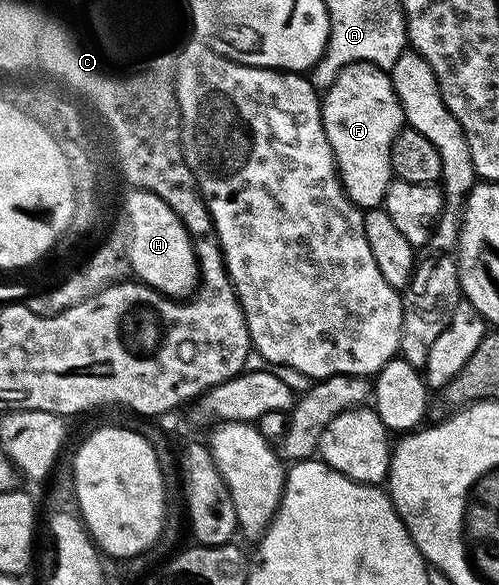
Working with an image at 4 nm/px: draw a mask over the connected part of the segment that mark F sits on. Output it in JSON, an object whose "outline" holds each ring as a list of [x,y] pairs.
{"outline":[[[351,63],[338,71],[331,86],[324,88],[320,100],[323,133],[327,133],[327,145],[331,145],[337,175],[347,197],[355,207],[380,208],[395,178],[391,169],[391,145],[406,126],[393,82],[373,63]]]}

